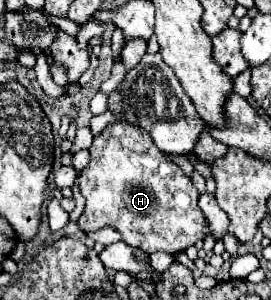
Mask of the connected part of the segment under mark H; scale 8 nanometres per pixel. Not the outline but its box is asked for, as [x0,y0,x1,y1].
[78,123,204,255]

